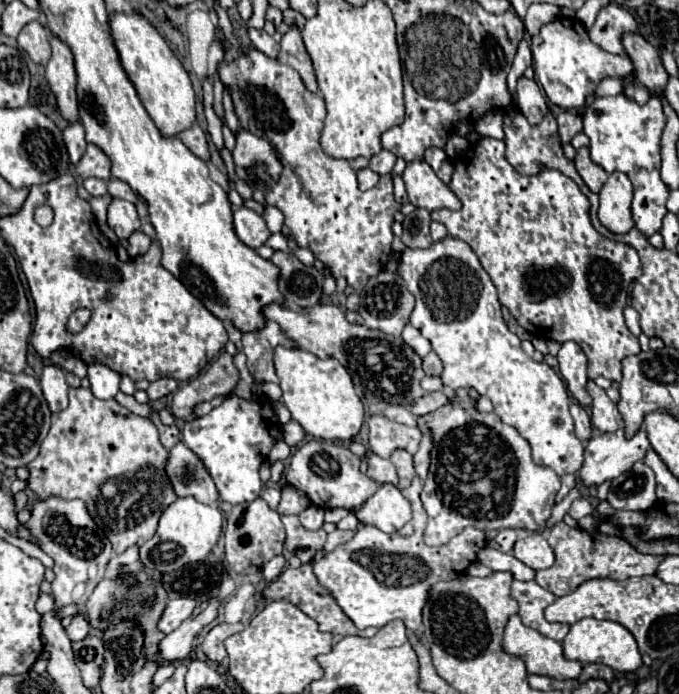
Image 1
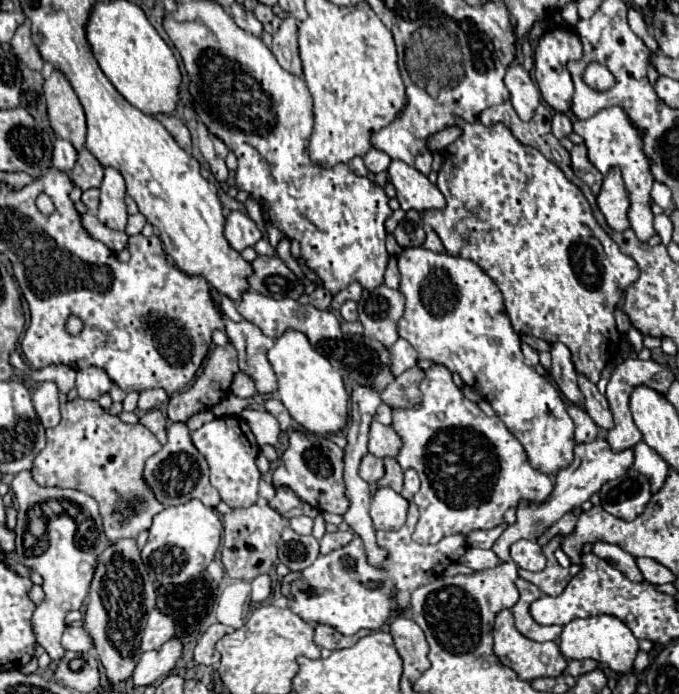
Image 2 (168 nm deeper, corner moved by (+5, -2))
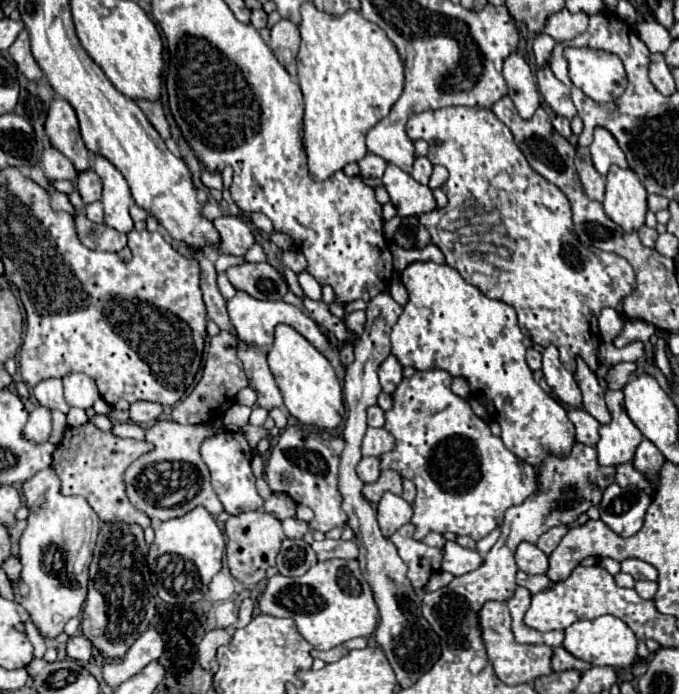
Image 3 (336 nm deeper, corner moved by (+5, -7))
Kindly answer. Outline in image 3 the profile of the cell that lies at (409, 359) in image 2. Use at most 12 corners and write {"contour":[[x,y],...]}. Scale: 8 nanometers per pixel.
{"contour":[[393,355],[381,363],[381,389],[393,393],[403,379],[403,367]]}

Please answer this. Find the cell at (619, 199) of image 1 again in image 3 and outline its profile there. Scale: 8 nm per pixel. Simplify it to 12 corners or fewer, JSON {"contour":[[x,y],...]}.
{"contour":[[611,165],[605,213],[627,233],[645,223],[647,191]]}

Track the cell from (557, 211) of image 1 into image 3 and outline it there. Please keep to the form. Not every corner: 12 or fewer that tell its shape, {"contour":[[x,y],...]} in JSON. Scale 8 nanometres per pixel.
{"contour":[[491,109],[411,115],[449,171],[419,217],[523,335],[597,371],[633,267],[569,199]]}

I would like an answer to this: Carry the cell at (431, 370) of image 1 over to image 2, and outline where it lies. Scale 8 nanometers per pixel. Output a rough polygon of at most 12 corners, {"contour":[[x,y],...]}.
{"contour":[[419,366],[405,370],[385,388],[391,408],[421,406]]}

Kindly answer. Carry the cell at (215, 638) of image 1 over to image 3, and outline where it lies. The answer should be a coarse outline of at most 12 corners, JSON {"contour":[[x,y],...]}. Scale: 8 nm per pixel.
{"contour":[[225,629],[209,631],[199,643],[199,663],[217,671],[215,651],[231,641]]}

